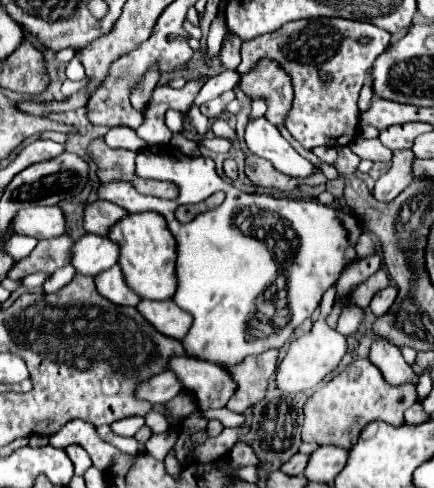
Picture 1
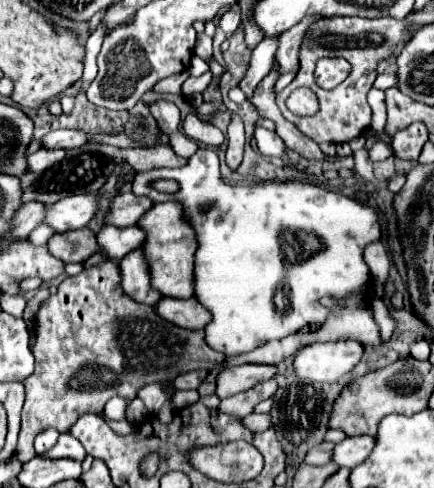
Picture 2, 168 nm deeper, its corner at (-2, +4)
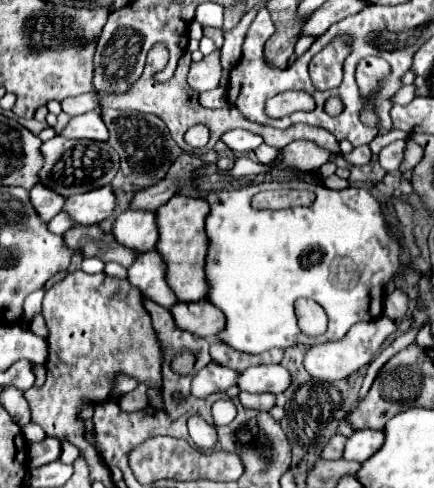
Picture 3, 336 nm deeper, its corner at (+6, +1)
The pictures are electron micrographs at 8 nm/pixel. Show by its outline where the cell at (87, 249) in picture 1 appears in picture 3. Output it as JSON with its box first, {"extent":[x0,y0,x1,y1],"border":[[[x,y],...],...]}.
{"extent":[112,209,158,251],"border":[[[128,209],[116,219],[112,235],[118,243],[126,243],[136,251],[152,251],[158,241],[156,215],[152,211]]]}

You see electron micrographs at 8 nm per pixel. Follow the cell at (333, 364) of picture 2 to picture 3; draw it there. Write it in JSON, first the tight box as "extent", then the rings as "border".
{"extent":[304,315,396,381],"border":[[[382,315],[382,317],[374,319],[374,321],[368,321],[368,323],[356,323],[356,327],[352,327],[344,339],[328,341],[328,343],[320,343],[320,345],[310,347],[308,353],[306,353],[306,359],[304,359],[304,367],[306,367],[306,371],[310,375],[316,375],[316,379],[324,379],[324,381],[346,379],[354,371],[358,371],[360,367],[370,363],[374,359],[374,355],[380,351],[382,343],[394,331],[396,331],[396,325],[386,315]]]}

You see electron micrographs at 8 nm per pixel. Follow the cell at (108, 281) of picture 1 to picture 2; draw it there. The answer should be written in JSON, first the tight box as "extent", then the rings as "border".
{"extent":[120,250,160,304],"border":[[[132,250],[126,254],[120,262],[120,286],[124,294],[128,294],[132,300],[140,304],[156,304],[160,300],[158,292],[148,284],[148,266],[144,264],[144,258],[140,256],[140,250]]]}

